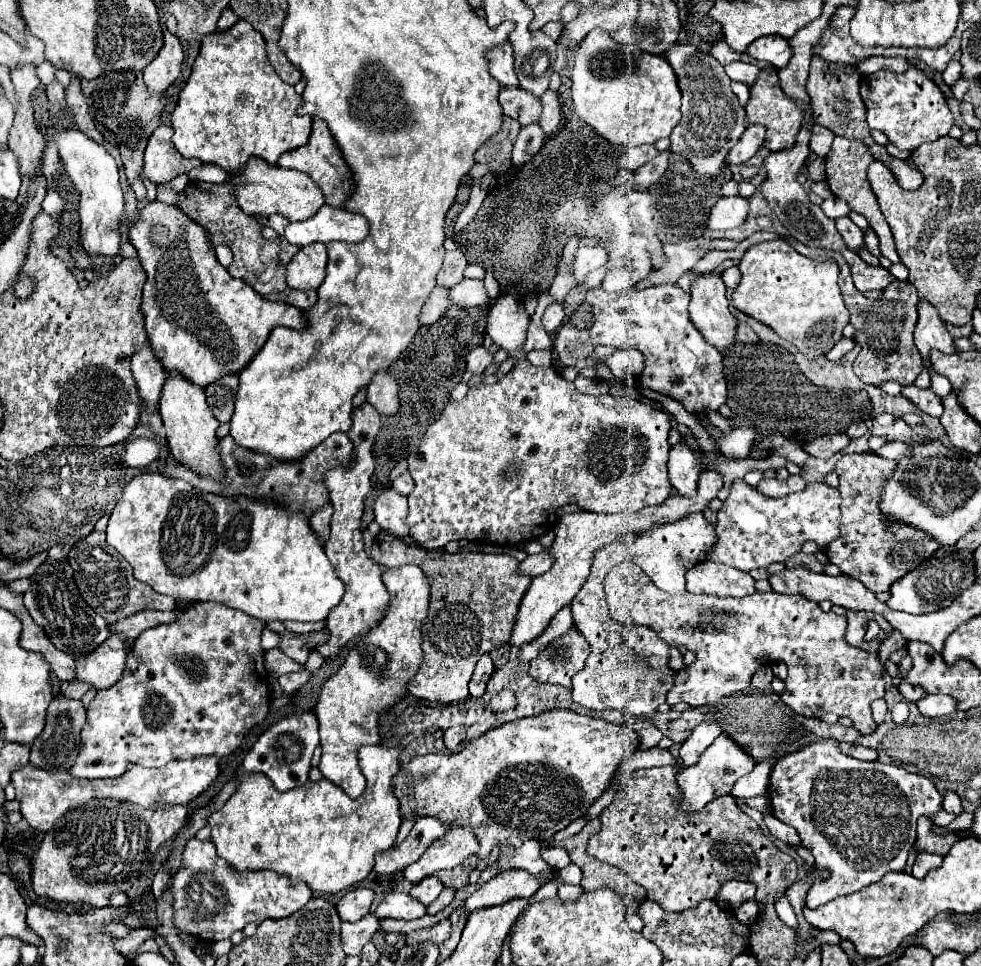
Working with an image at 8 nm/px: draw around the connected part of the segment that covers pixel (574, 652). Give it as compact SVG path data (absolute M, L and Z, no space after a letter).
M570 630L562 638L554 640L536 660L530 662L530 676L538 682L560 684L570 688L570 680L584 668L584 660L590 654L590 644L578 630Z

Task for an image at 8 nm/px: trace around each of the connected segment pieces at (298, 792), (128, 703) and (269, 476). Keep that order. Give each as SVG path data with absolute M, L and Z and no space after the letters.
M368 744L358 750L358 762L360 770L366 778L366 790L360 798L350 798L338 784L332 784L330 780L322 778L318 782L308 780L306 784L278 792L268 776L262 776L260 772L244 774L240 776L236 792L228 798L228 802L214 812L208 818L208 824L212 826L212 840L218 848L218 856L222 856L230 866L236 870L274 870L278 874L286 874L292 880L306 882L312 890L324 892L324 894L336 894L340 890L350 888L352 884L364 880L372 868L374 868L374 856L378 850L388 850L398 834L398 828L402 824L400 804L394 796L394 776L400 770L400 754L404 746L394 744L386 746L380 744Z
M196 602L196 604L188 606L186 610L182 610L182 616L180 616L178 622L162 624L162 626L156 626L156 628L150 628L150 630L142 632L134 640L134 648L128 654L122 680L118 680L112 688L98 690L96 698L86 708L86 728L82 728L82 736L80 736L80 742L84 746L80 748L78 760L68 770L70 776L74 776L76 780L80 780L80 778L118 778L128 770L128 764L164 766L172 760L190 760L190 758L196 758L196 756L210 756L210 754L216 754L216 756L232 754L242 744L246 732L250 728L254 728L256 724L260 724L270 710L270 694L268 694L268 684L266 684L266 674L268 672L264 668L264 652L260 648L262 630L264 630L264 624L260 620L254 620L252 616L246 616L244 612L238 612L234 608L226 608L224 604Z
M334 434L330 436L326 442L322 442L320 446L316 446L308 456L304 456L300 462L278 462L278 460L270 460L270 456L266 458L264 454L258 452L250 452L246 448L240 448L234 444L234 440L230 436L222 438L218 444L220 450L220 460L224 466L224 476L220 476L218 480L214 478L206 478L200 476L198 472L178 464L178 462L166 462L162 468L162 474L168 478L180 478L188 484L192 484L194 488L202 490L202 492L216 492L216 494L244 494L244 496L252 496L252 498L268 498L274 496L276 500L284 500L284 504L290 510L302 510L306 512L306 516L312 516L312 512L316 512L320 506L328 504L328 490L322 482L322 474L332 468L332 466L340 466L340 464L348 464L352 458L352 442L346 434Z

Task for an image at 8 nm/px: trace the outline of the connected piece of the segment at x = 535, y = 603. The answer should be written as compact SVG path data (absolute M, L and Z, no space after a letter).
M706 470L700 480L698 480L698 492L692 498L686 496L670 496L666 500L666 504L660 506L650 506L650 508L642 508L638 512L617 512L614 514L594 513L587 510L576 510L576 512L566 512L558 518L556 524L556 540L552 544L552 552L554 552L554 564L546 574L540 574L538 578L532 578L530 588L526 590L522 602L520 602L520 612L516 616L516 624L512 628L512 636L510 636L510 644L514 646L522 646L528 644L530 640L536 640L538 634L542 634L546 630L546 626L550 624L550 620L554 618L554 614L572 602L572 598L576 596L576 592L582 588L582 584L586 582L586 576L590 572L592 566L592 558L602 548L602 544L612 542L614 538L622 538L628 533L635 535L640 534L642 530L650 528L656 522L674 522L680 520L684 516L688 516L690 512L702 512L708 502L712 498L716 498L718 490L722 488L722 476L714 470Z

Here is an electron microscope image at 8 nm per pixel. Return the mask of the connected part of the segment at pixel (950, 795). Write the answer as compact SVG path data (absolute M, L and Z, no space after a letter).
M946 792L946 794L944 794L944 810L950 810L950 812L962 812L960 796L958 796L956 792Z

